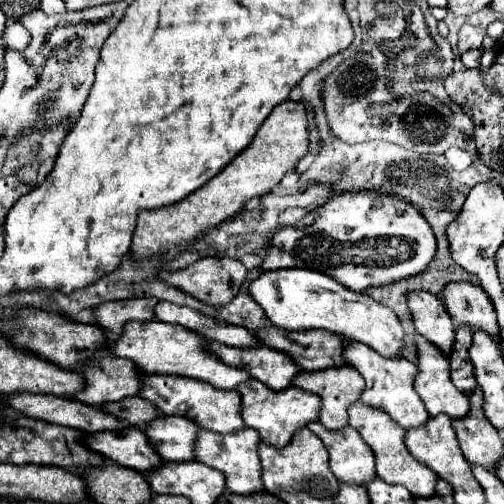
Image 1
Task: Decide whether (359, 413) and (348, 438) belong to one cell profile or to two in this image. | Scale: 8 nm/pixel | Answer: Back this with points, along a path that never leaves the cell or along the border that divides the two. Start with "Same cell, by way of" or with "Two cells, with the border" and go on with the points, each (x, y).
Two cells, with the border (348, 424), (359, 432), (360, 438), (363, 438), (364, 442), (373, 450), (377, 477)

